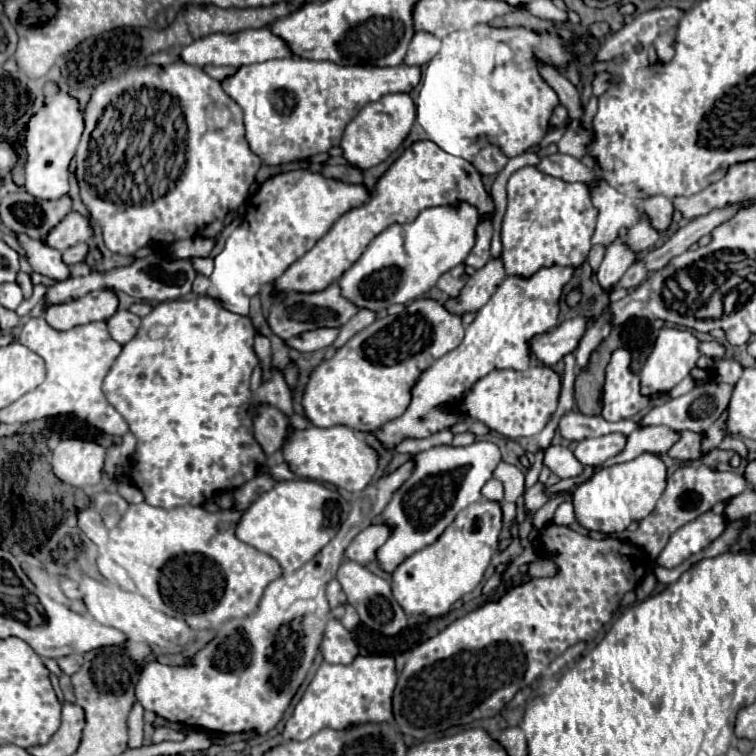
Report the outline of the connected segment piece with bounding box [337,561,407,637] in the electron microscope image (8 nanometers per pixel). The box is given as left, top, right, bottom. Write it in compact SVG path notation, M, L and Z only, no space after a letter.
M347 561L339 567L337 581L343 585L343 591L347 593L347 603L357 609L363 625L367 625L369 629L393 637L407 627L407 615L399 607L399 603L395 601L395 597L391 593L391 583L387 579L381 579L381 577L373 575L367 567L363 567L359 563Z

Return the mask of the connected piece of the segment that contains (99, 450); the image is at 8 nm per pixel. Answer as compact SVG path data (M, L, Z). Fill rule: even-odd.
M63 439L53 451L53 473L73 485L89 487L97 485L103 475L105 449L93 441Z

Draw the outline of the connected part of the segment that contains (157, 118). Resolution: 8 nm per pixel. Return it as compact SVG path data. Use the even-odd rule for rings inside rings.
M171 63L171 65L147 65L137 67L135 73L123 75L119 79L101 83L95 87L97 97L91 95L91 103L85 107L85 133L77 149L77 183L81 189L81 199L89 209L89 215L93 221L97 221L103 227L103 239L105 245L113 253L131 255L137 249L151 245L151 243L173 243L177 239L189 239L195 233L199 233L207 223L215 219L223 219L229 211L237 209L249 193L251 183L255 181L255 173L261 167L261 159L249 149L243 129L243 113L231 97L221 87L221 81L211 79L201 67L185 65L185 63ZM119 99L121 105L121 117L125 117L125 107L129 107L129 139L127 147L123 149L121 159L93 159L91 155L91 133L95 131L99 119L103 117L103 111L107 105ZM115 165L125 167L125 171L143 171L145 181L139 185L139 201L123 195L125 191L113 189L117 183L117 177L121 173L115 173Z

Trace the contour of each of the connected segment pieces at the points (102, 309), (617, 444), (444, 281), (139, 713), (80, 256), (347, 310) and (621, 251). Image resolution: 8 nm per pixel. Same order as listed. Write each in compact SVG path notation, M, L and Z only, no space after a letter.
M111 289L91 291L77 301L63 303L63 305L51 305L45 311L45 319L53 329L67 331L75 325L107 321L117 311L117 305L119 305L119 299L115 291Z
M609 433L595 439L583 439L575 447L575 457L583 465L597 467L597 465L603 465L607 459L615 457L617 453L621 453L625 443L627 443L627 437L623 433Z
M457 265L455 269L449 269L447 273L443 273L443 277L439 277L437 287L447 295L447 297L457 297L457 293L461 291L461 287L467 283L467 273L465 273L465 265Z
M139 703L133 705L127 725L129 725L129 747L131 749L141 747L143 743L143 707Z
M87 243L73 245L73 247L69 247L67 251L63 251L63 261L65 261L67 265L75 265L75 263L79 263L79 261L85 261L87 251L89 251L89 245L87 245Z
M331 283L327 289L315 291L315 293L287 293L281 301L277 301L277 303L271 305L267 323L269 323L271 331L277 337L289 339L289 337L295 337L295 335L299 335L303 331L311 331L311 329L319 329L319 327L335 327L335 329L339 329L357 311L359 311L359 307L355 307L353 303L349 303L341 295L339 285L337 283Z
M625 233L621 239L611 243L605 251L605 259L597 271L597 281L603 289L603 293L611 293L611 289L619 283L623 273L635 263L637 255L625 245Z

